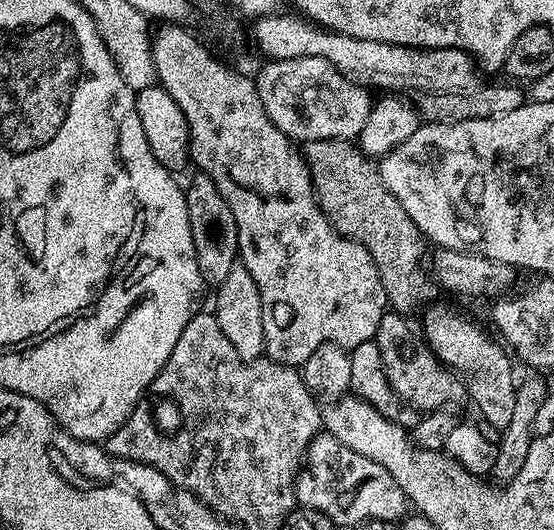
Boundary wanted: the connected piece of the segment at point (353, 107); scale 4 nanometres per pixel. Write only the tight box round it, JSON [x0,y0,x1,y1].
[256,57,372,145]

